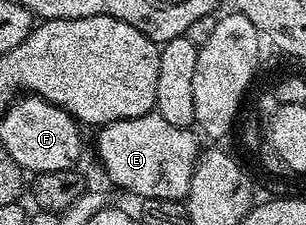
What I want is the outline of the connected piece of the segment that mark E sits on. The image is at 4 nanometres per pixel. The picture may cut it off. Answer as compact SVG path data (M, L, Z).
M156 110L148 112L134 120L116 120L104 125L97 136L97 156L105 167L105 172L121 188L134 192L137 198L145 199L171 199L184 201L189 195L193 166L199 159L199 147L194 134L188 128L171 126L167 118L163 118Z

